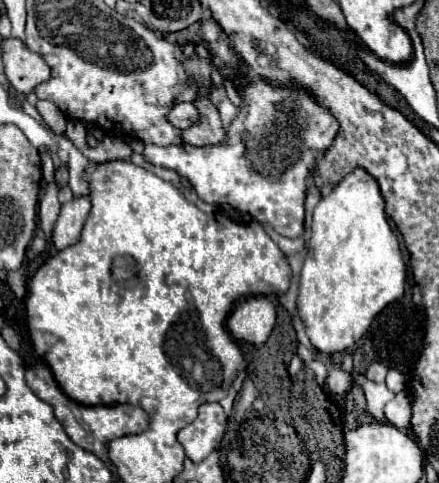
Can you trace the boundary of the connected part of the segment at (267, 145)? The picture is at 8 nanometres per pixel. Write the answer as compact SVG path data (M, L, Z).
M244 73L244 81L248 83L242 87L242 107L238 111L236 121L232 123L230 131L226 133L226 141L220 147L192 147L192 145L172 145L172 147L158 147L146 145L144 159L150 165L160 165L164 169L176 171L184 177L196 195L214 205L232 205L238 211L250 213L256 221L262 221L274 231L284 237L300 237L304 233L304 201L306 201L306 183L310 179L310 169L314 161L324 155L324 151L332 145L336 137L338 123L332 119L328 111L324 111L308 91L300 91L298 87L282 87L276 91L268 87L264 79L256 79Z

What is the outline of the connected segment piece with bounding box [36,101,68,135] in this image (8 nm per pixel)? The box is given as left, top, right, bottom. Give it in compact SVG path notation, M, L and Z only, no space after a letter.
M38 101L36 107L38 107L38 113L42 115L42 119L46 121L46 125L48 125L56 135L64 135L68 119L60 113L60 109L58 109L54 103L48 103L48 101Z

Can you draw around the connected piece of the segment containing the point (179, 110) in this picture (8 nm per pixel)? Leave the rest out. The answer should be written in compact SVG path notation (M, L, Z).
M176 103L168 115L170 123L178 129L188 129L200 119L200 111L194 103Z

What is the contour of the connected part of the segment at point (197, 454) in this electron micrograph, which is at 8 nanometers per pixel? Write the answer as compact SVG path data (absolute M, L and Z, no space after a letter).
M202 403L198 407L198 417L182 427L176 435L178 443L190 461L204 461L220 443L226 431L226 413L220 403Z

